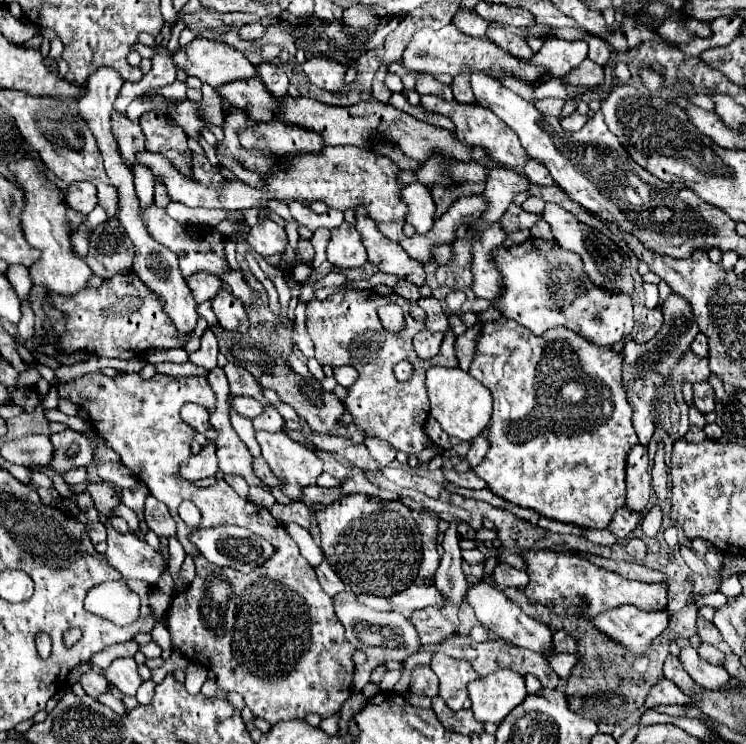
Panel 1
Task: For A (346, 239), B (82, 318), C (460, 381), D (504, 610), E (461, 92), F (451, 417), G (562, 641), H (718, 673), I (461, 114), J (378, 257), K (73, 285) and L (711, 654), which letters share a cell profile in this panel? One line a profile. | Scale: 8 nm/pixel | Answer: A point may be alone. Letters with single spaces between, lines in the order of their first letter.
A
B
C F
D
E
G
H
I
J
K
L

